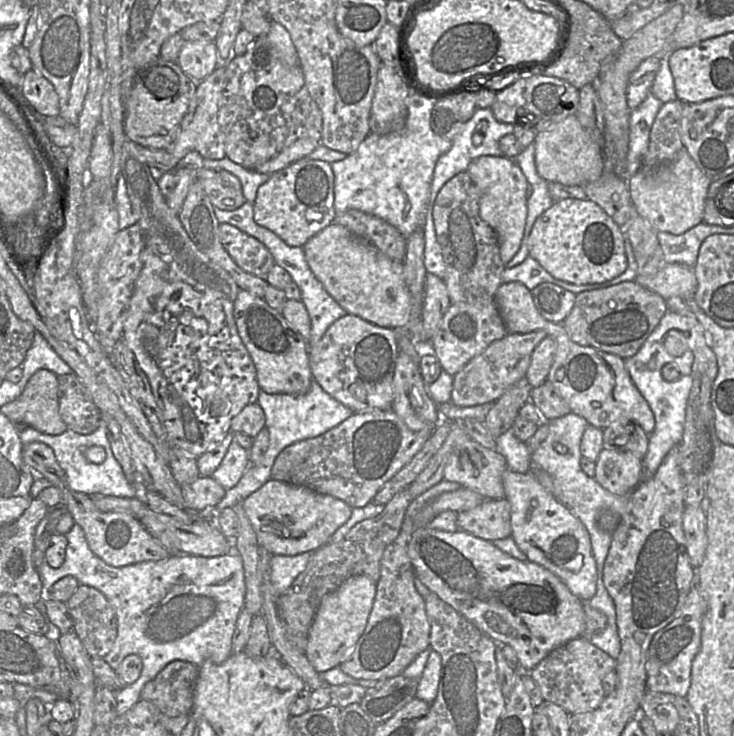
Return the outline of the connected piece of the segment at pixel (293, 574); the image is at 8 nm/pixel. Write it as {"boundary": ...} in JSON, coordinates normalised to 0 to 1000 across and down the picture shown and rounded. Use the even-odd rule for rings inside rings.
{"boundary":[[[414,750],[401,755],[371,754],[368,761],[368,788],[381,808],[387,806],[417,772],[428,750]]]}

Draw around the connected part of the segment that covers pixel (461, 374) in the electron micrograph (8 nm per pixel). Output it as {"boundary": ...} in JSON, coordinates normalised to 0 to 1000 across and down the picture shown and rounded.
{"boundary":[[[741,450],[692,452],[684,461],[669,466],[619,510],[613,546],[627,553],[673,548],[695,526],[717,512],[726,477],[745,457]]]}

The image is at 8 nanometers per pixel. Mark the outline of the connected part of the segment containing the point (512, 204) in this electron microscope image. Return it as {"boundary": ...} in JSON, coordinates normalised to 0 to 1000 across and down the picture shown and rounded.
{"boundary":[[[653,212],[639,221],[635,232],[654,260],[654,295],[677,318],[681,348],[691,360],[710,334],[718,295],[719,247],[700,216],[688,212]]]}

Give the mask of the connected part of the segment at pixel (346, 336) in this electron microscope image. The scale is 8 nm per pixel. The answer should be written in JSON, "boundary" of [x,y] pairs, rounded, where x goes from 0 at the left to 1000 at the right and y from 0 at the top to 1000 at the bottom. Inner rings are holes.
{"boundary":[[[471,427],[421,473],[426,516],[482,561],[534,556],[535,512],[544,481],[540,450]]]}

